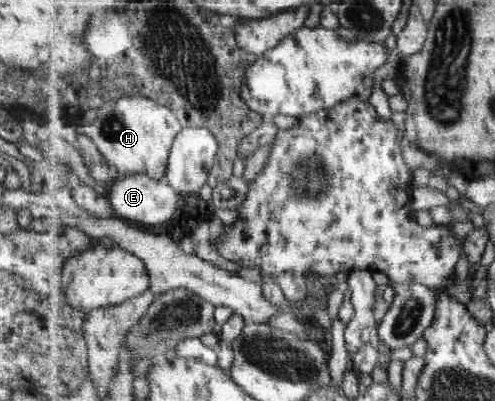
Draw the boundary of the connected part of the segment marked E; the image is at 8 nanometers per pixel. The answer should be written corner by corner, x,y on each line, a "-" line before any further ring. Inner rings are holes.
144,174
119,176
111,184
107,196
114,208
115,216
135,224
165,224
167,220
173,218
181,197
170,184
161,184
159,180

